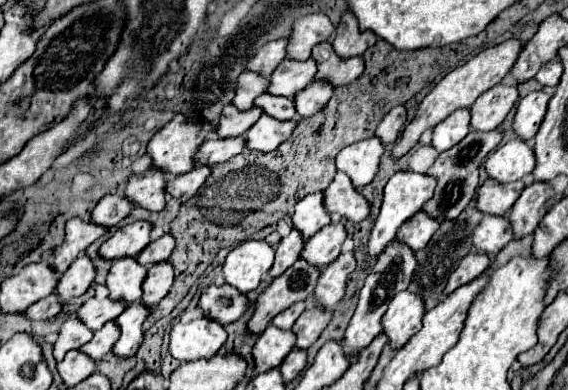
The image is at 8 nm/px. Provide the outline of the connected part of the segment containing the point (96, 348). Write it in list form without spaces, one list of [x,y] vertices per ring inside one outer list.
[[[110,321],[106,325],[102,325],[102,329],[94,331],[94,337],[86,345],[82,345],[78,351],[86,353],[94,361],[100,361],[100,357],[110,353],[116,339],[118,339],[118,327],[114,325],[114,321]]]

